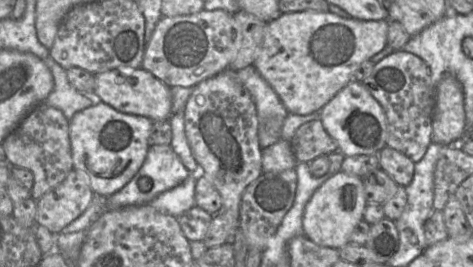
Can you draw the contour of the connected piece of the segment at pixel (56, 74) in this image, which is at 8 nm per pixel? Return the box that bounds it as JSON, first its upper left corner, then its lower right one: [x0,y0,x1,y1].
[44,56,97,120]

